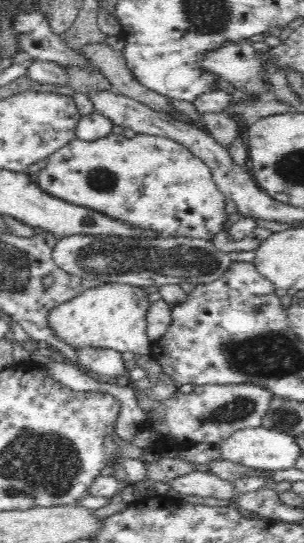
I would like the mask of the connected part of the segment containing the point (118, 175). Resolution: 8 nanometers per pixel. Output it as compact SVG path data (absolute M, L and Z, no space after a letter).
M111 134L103 139L96 139L96 141L82 141L76 139L65 147L58 149L58 152L55 152L50 157L46 157L46 159L49 160L48 165L38 171L38 173L34 175L34 179L38 182L38 186L40 186L42 190L54 197L58 197L58 200L66 201L67 203L78 205L79 207L84 207L86 209L94 209L111 219L126 222L126 224L130 224L130 226L140 229L154 230L178 237L195 237L196 239L206 239L208 241L210 241L212 237L216 237L220 231L223 231L225 237L229 238L229 235L227 235L227 228L224 226L224 222L227 221L229 216L226 213L226 195L222 193L222 190L218 189L218 186L212 177L212 172L204 161L196 157L188 147L177 143L173 139L144 134L137 134L135 137L132 137L132 139L126 139L123 134Z

